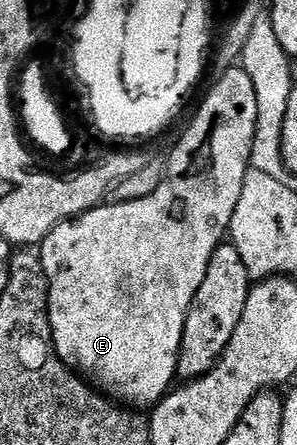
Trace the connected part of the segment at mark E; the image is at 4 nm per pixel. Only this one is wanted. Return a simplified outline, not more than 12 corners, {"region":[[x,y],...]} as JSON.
{"region":[[231,68],[153,196],[41,244],[51,339],[104,395],[172,389],[257,120]]}

